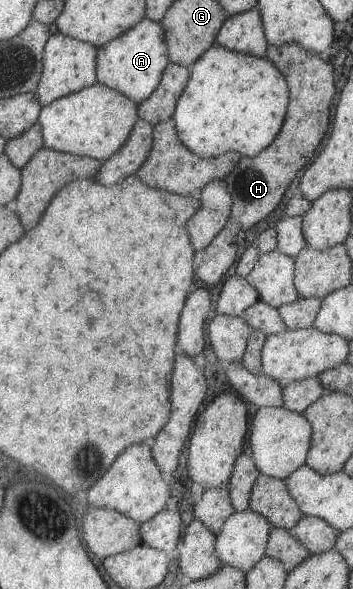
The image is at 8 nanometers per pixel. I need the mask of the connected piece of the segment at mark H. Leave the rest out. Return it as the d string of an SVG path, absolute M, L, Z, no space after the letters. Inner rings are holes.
M297 43L268 45L267 58L280 69L288 83L288 110L276 138L259 155L242 157L237 168L226 178L234 198L231 222L245 231L263 220L281 202L287 184L315 154L329 128L329 106L335 94L329 59L323 60Z

